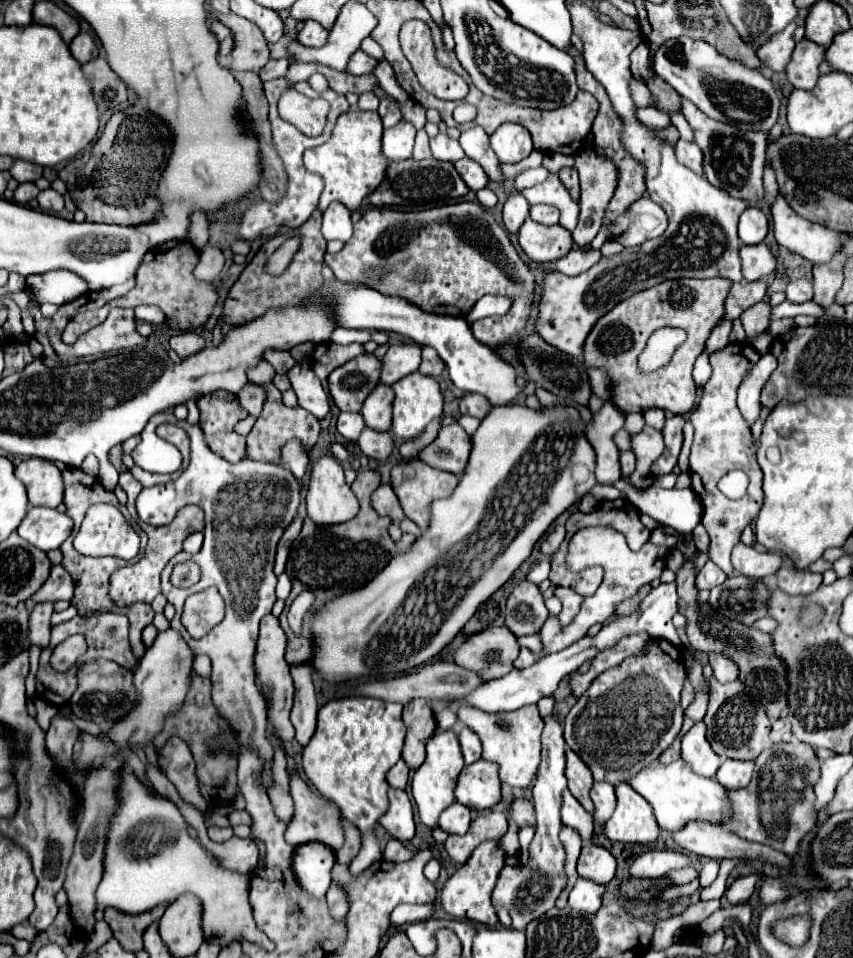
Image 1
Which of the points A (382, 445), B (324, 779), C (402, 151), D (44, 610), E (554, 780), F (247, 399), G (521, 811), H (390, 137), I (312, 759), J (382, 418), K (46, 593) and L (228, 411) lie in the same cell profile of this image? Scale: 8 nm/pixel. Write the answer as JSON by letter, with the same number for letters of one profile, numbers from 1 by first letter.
{"A":1,"B":2,"C":3,"D":4,"E":5,"F":6,"G":7,"H":3,"I":2,"J":8,"K":9,"L":10}

